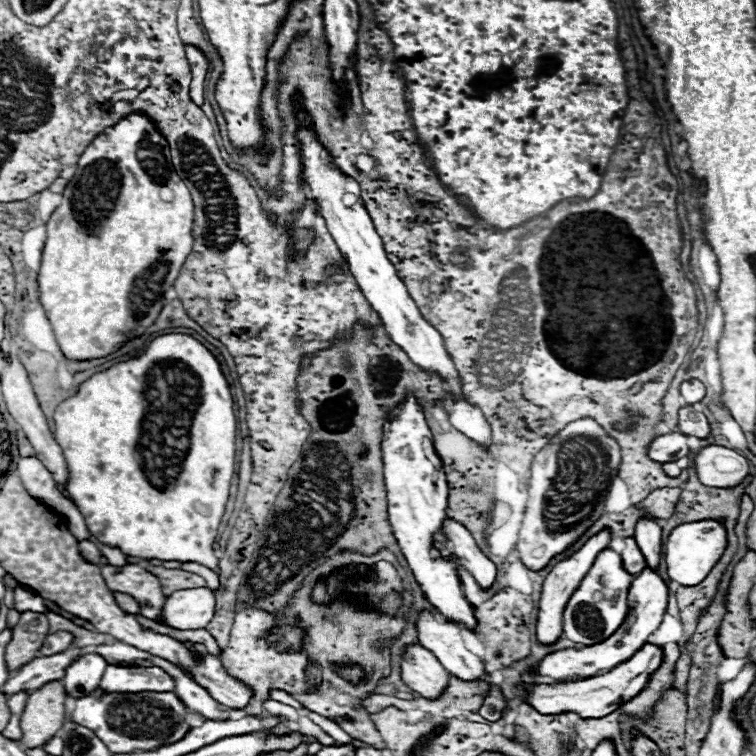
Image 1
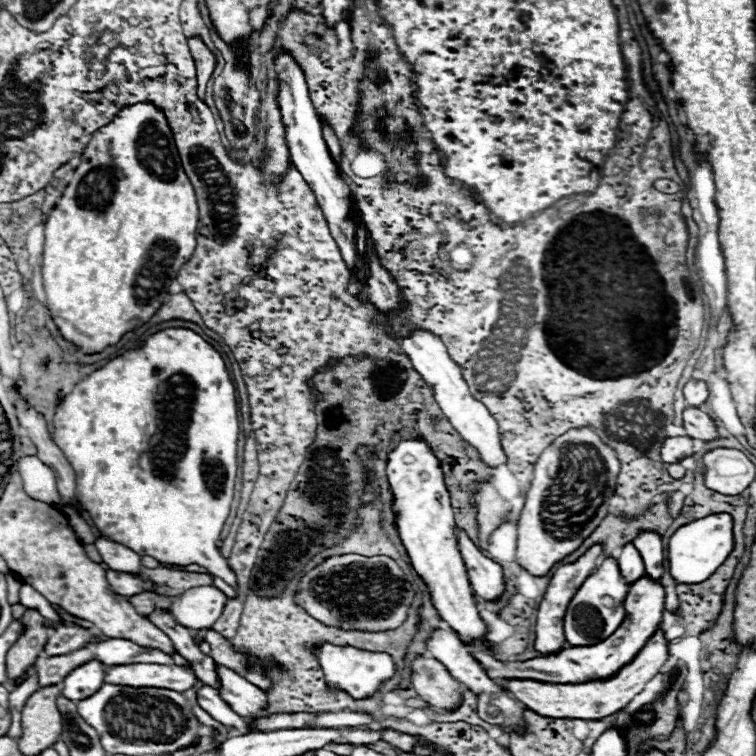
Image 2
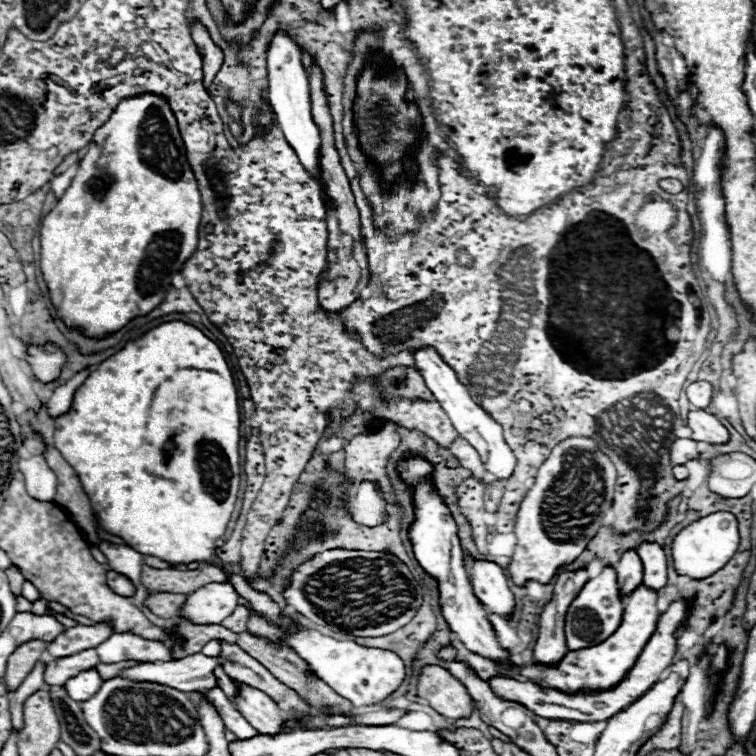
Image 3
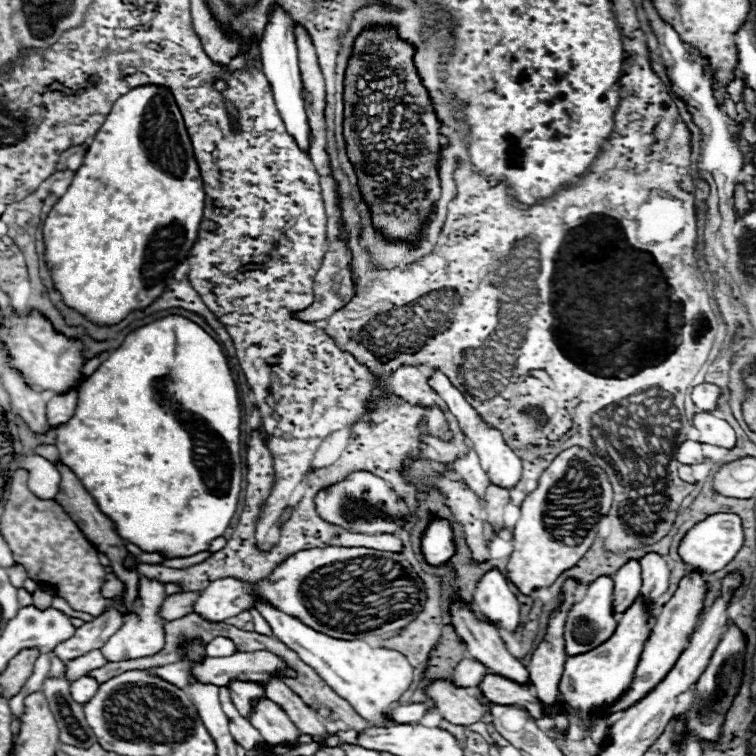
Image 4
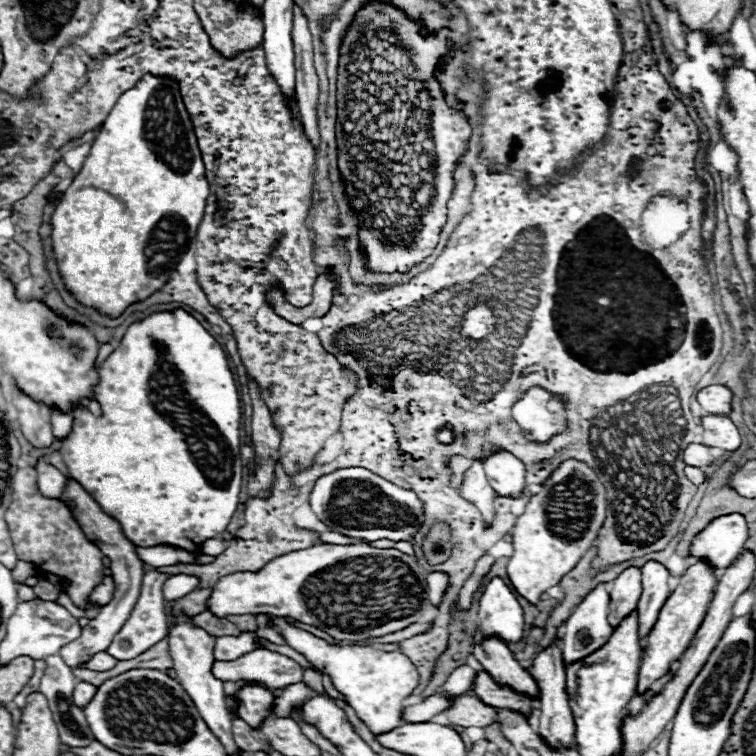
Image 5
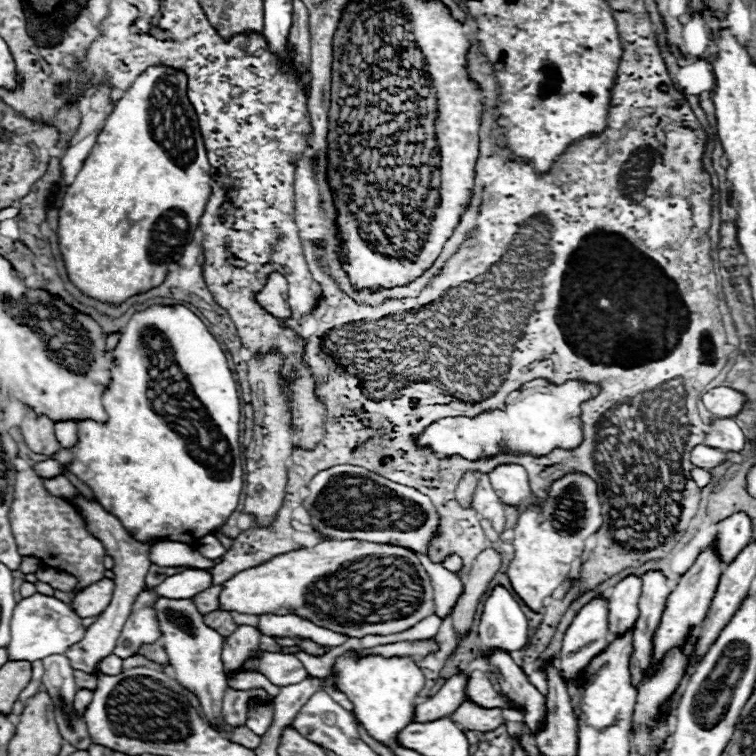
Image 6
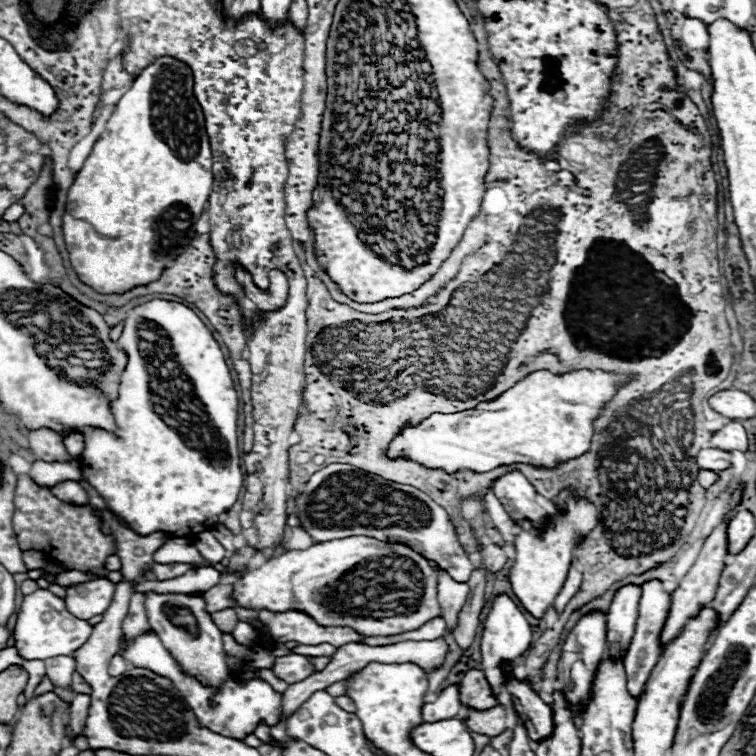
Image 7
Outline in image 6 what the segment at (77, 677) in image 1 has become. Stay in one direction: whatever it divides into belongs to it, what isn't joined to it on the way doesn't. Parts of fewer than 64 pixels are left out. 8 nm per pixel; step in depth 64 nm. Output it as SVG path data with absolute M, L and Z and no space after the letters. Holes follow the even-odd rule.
M78 690L74 696L74 712L78 712L78 716L84 716L86 706L92 700L92 692L90 690Z

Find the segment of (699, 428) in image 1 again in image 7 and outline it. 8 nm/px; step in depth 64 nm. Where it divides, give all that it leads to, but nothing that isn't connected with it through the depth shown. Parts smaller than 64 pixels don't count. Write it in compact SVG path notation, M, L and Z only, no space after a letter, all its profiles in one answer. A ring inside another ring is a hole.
M732 420L730 424L726 424L718 432L714 432L712 446L714 448L722 448L722 450L728 450L728 452L734 452L734 450L746 452L748 450L748 434L746 434L746 428L740 422Z

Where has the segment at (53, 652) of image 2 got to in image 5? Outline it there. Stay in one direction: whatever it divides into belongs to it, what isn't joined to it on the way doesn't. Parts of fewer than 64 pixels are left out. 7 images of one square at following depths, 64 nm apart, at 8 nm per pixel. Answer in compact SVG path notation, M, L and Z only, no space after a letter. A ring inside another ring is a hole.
M68 478L68 484L66 484L66 492L60 496L62 502L66 502L66 506L72 510L74 518L78 520L80 528L86 532L86 536L98 544L98 548L102 550L104 556L110 558L110 570L112 570L112 578L116 582L116 592L114 592L114 598L98 612L98 616L94 620L90 620L88 626L82 628L82 634L78 640L74 640L72 644L66 644L62 650L60 650L60 656L64 658L64 662L68 666L80 666L84 664L86 660L90 660L94 654L98 652L106 652L108 644L114 640L114 636L120 632L120 628L124 626L124 622L128 620L136 600L138 600L138 594L140 594L140 588L142 588L142 576L146 572L146 564L138 558L136 554L136 546L124 536L122 532L122 526L118 520L114 520L112 516L108 516L106 512L102 512L102 508L98 506L98 502L72 478Z

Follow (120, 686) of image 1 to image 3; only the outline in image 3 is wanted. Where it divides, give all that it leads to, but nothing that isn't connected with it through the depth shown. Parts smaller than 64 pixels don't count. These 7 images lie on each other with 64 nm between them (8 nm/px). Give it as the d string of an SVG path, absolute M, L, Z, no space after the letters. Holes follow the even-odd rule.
M194 654L172 662L146 662L120 672L120 676L132 680L150 680L178 688L180 692L192 692L218 686L214 668L222 668L222 662L218 658Z

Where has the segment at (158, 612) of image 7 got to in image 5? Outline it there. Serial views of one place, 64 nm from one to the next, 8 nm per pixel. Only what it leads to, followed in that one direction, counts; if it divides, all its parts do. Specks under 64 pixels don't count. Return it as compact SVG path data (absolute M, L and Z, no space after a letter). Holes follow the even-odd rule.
M164 608L166 620L168 620L168 646L170 646L170 658L174 662L174 670L178 670L178 682L182 688L188 692L188 696L194 700L202 720L206 720L208 728L222 740L224 748L228 754L236 752L236 744L232 740L232 720L230 714L226 712L224 706L224 682L214 678L210 668L214 666L214 646L216 646L216 636L210 636L206 630L196 628L192 624L192 616L174 616L172 608Z

